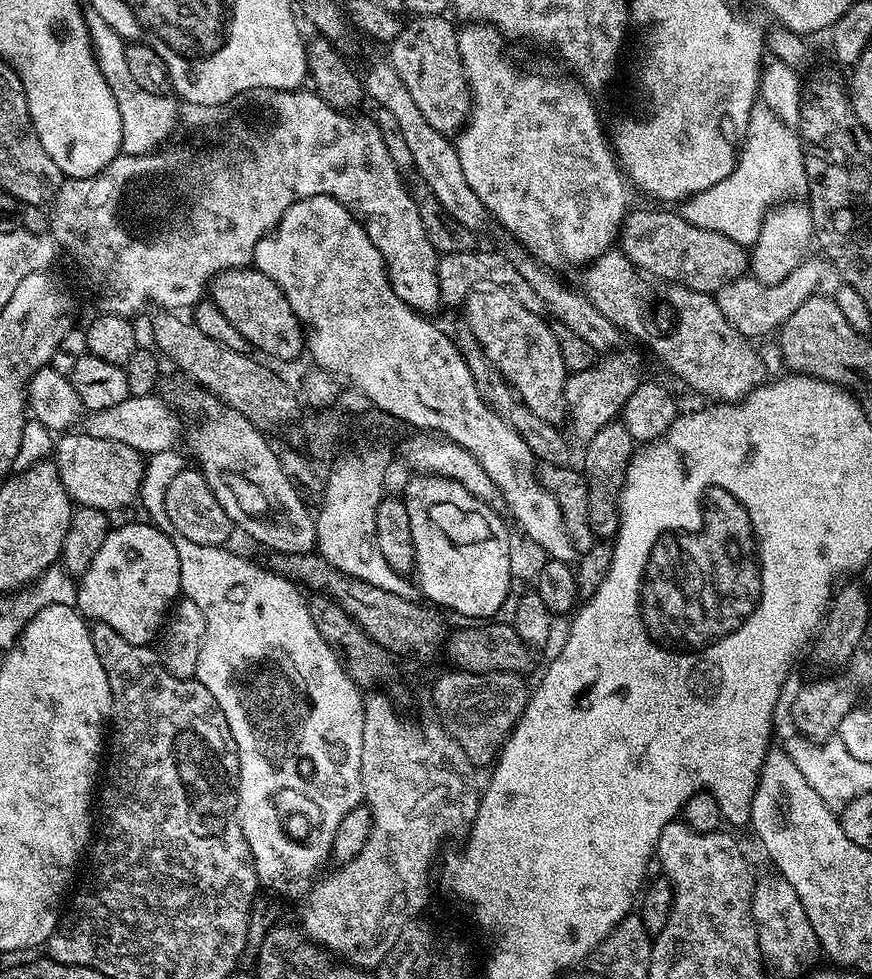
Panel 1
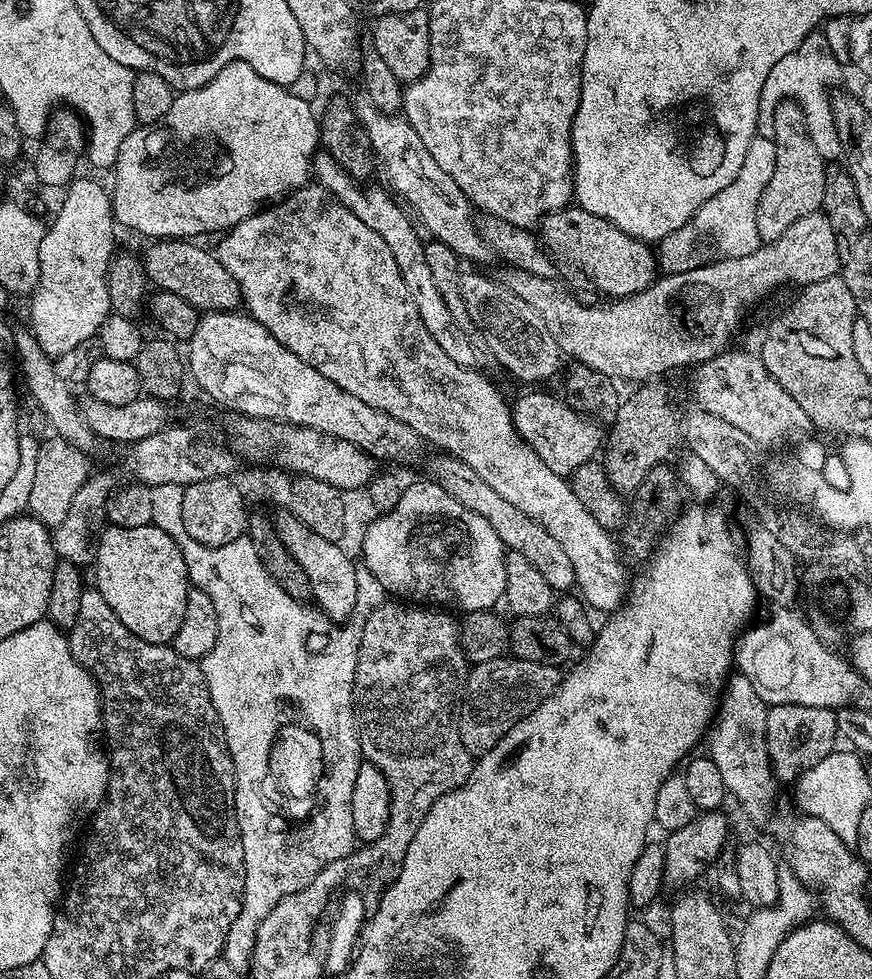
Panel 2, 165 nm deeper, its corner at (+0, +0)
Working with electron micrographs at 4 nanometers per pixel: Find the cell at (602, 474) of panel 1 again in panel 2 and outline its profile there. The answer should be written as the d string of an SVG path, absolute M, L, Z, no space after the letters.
M658 380L639 385L636 392L621 401L615 418L610 422L610 434L604 446L604 468L611 485L621 494L631 494L645 480L652 468L663 463L682 438L682 416L672 396L667 381Z

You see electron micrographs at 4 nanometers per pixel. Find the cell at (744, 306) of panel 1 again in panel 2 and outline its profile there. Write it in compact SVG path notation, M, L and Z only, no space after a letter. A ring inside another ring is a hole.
M823 211L812 212L806 218L798 218L786 234L777 240L765 243L754 254L742 254L742 258L716 258L713 264L705 263L699 268L691 268L685 272L669 272L652 281L646 290L635 292L632 296L613 299L604 304L583 304L564 284L559 284L552 276L530 274L521 268L505 267L504 273L498 276L501 284L505 284L511 292L518 294L530 310L534 310L546 322L546 330L554 334L554 342L558 342L561 353L579 364L598 370L598 374L606 374L610 379L636 380L635 382L652 382L664 378L667 372L675 368L688 368L713 360L721 352L729 351L732 335L736 327L744 320L744 315L759 300L764 300L779 284L796 284L803 286L822 282L826 278L837 275L840 270L838 254L838 238L834 234L834 226L830 226L830 218ZM708 264L708 265L707 265ZM679 292L684 292L684 300L680 300Z

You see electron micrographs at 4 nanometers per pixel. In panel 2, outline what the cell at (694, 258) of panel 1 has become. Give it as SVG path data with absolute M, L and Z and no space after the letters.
M569 206L559 212L551 212L538 225L538 236L549 256L557 261L569 260L584 271L584 276L600 292L605 292L608 298L623 298L632 296L635 292L646 290L658 276L658 256L651 243L635 240L630 234L618 230L606 218L598 214L590 214L579 206Z

